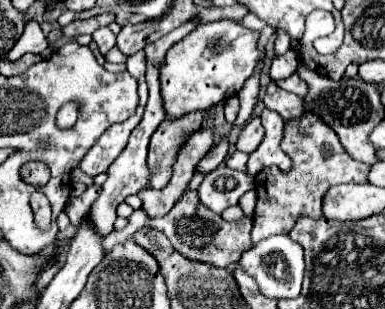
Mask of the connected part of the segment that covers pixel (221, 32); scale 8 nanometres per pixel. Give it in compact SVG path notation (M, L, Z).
M218 20L198 26L186 38L176 42L168 50L166 62L160 68L160 94L166 120L176 120L190 112L210 108L238 94L260 58L260 52L256 50L258 36L258 32L238 26L238 22Z

